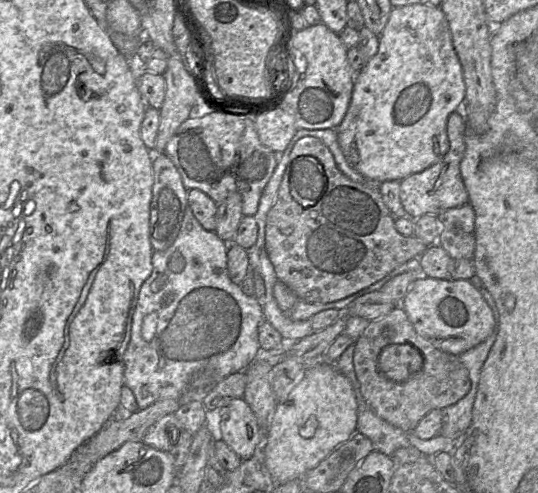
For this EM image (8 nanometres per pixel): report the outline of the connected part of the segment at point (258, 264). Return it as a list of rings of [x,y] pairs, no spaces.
[[[297,129],[285,151],[278,154],[276,168],[262,192],[257,212],[253,216],[258,226],[258,236],[256,243],[247,251],[250,269],[258,272],[264,281],[265,296],[263,305],[255,296],[246,295],[241,286],[230,279],[227,265],[228,243],[221,240],[214,231],[204,229],[194,216],[192,209],[187,205],[181,229],[174,243],[166,250],[153,250],[152,272],[140,288],[132,317],[130,341],[123,356],[123,383],[132,390],[140,410],[160,400],[178,399],[187,386],[189,378],[195,372],[209,372],[214,380],[213,386],[215,386],[228,375],[245,371],[261,356],[258,327],[264,320],[268,321],[282,335],[283,340],[301,340],[314,332],[311,319],[293,321],[280,310],[273,295],[273,287],[278,278],[265,248],[267,213],[276,201],[279,186],[294,145],[306,136],[320,139],[332,153],[340,171],[349,179],[358,183],[369,181],[346,162],[338,143],[336,129]]]

